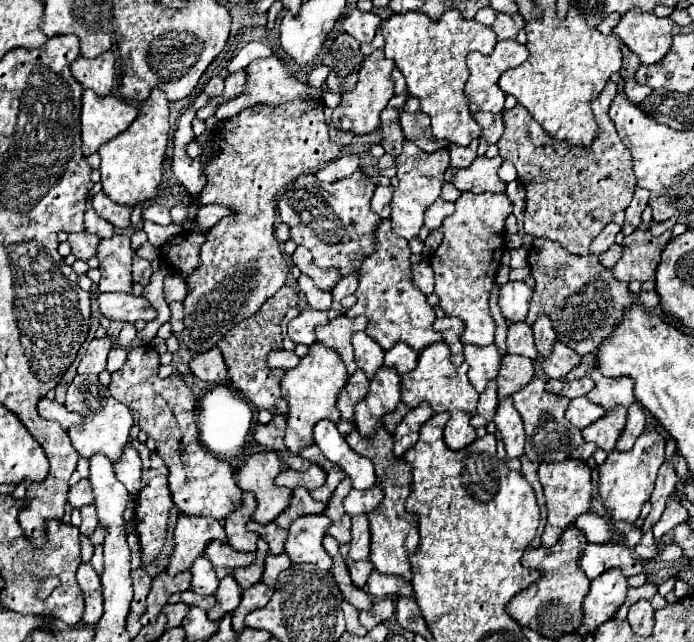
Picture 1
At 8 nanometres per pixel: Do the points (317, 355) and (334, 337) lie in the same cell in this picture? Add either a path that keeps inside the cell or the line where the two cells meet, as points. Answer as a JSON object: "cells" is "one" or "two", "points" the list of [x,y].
{"cells":"two","points":[[317,341],[329,346],[335,350],[335,353],[339,354],[342,362],[346,365],[349,375]]}

